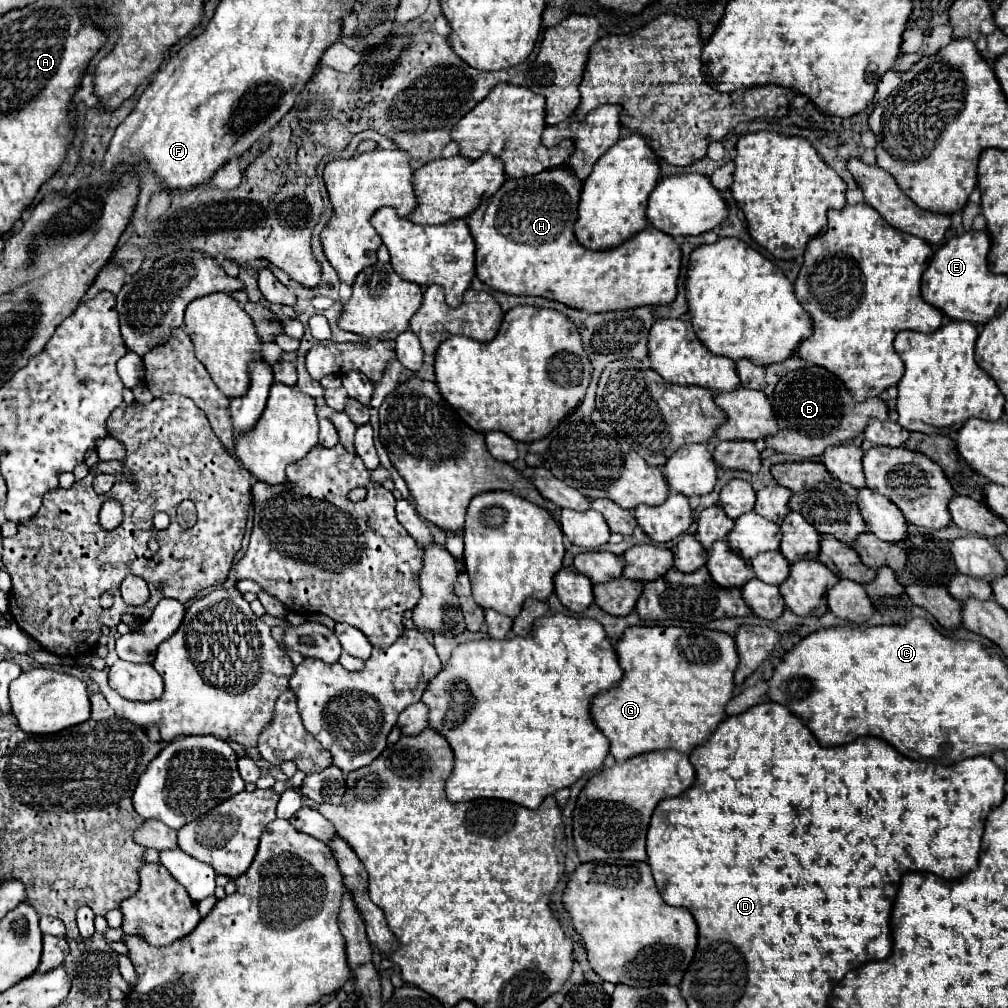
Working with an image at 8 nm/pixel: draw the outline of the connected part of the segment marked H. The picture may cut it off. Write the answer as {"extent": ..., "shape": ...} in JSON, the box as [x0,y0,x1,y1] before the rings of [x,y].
{"extent":[466,168,680,312],"shape":[[[550,168],[544,170],[542,174],[534,174],[534,176],[524,176],[520,180],[506,180],[502,184],[502,188],[490,198],[482,200],[480,206],[466,218],[468,228],[472,232],[472,238],[476,242],[476,276],[480,278],[480,282],[484,282],[486,286],[490,286],[492,290],[504,292],[504,294],[516,294],[516,296],[542,296],[542,298],[550,298],[556,300],[560,304],[572,306],[576,310],[586,310],[586,312],[612,312],[612,310],[628,310],[628,308],[638,308],[638,306],[656,306],[656,304],[670,304],[676,298],[676,282],[678,282],[678,274],[680,274],[680,248],[674,242],[672,236],[662,234],[660,230],[654,230],[654,226],[644,228],[642,232],[638,232],[636,236],[632,236],[630,240],[626,240],[624,244],[620,244],[618,248],[612,250],[604,250],[604,252],[592,252],[586,250],[584,246],[578,244],[574,232],[572,232],[572,224],[576,222],[576,208],[578,208],[578,198],[580,198],[580,190],[582,190],[582,182],[568,170],[568,168]]]}

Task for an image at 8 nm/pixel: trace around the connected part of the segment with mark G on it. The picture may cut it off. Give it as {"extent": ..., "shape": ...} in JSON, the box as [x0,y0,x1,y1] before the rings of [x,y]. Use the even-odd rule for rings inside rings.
{"extent":[590,626,738,760],"shape":[[[630,626],[624,630],[622,638],[616,642],[616,656],[620,662],[620,668],[624,670],[622,680],[614,686],[608,688],[600,694],[596,694],[596,698],[590,704],[590,716],[594,720],[594,724],[598,726],[598,730],[602,734],[606,734],[606,738],[610,740],[610,754],[616,760],[628,760],[632,756],[638,756],[642,752],[650,752],[650,750],[668,750],[668,748],[676,748],[678,752],[688,754],[694,746],[700,746],[704,740],[708,740],[708,736],[718,728],[718,724],[726,718],[724,714],[724,706],[728,704],[728,700],[732,698],[732,690],[734,690],[734,670],[738,666],[738,654],[736,654],[736,644],[734,638],[722,632],[714,632],[714,630],[706,630],[706,628],[664,628],[664,626]]]}

